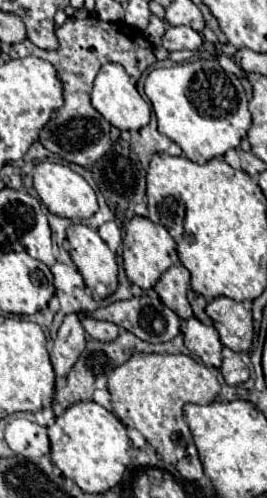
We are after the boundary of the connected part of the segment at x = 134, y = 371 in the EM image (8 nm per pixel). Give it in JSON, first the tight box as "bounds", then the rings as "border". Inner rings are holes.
{"bounds":[109,354,221,464],"border":[[[133,354],[109,376],[113,414],[125,426],[137,428],[155,452],[169,464],[177,464],[183,456],[197,455],[193,436],[181,414],[183,406],[187,402],[211,404],[219,390],[221,386],[209,368],[185,354]]]}

